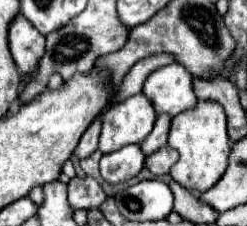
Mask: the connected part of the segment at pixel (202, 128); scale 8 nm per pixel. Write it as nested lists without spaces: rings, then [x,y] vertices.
[[[199,99],[195,109],[175,115],[171,119],[169,145],[179,153],[179,161],[171,167],[171,177],[175,181],[193,191],[205,191],[213,187],[225,173],[227,155],[231,149],[223,107],[219,107],[219,103],[203,103],[203,99]]]

